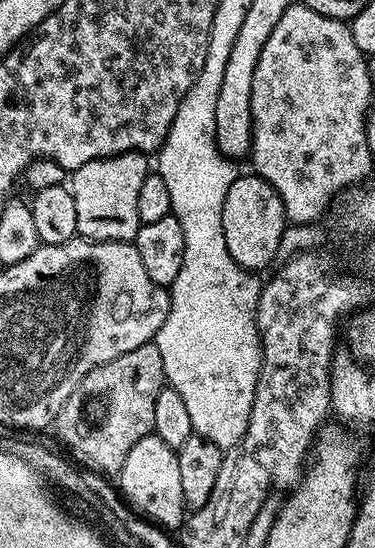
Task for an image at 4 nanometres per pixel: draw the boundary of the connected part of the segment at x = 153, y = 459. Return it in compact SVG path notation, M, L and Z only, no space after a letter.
M151 434L135 442L132 450L128 450L128 458L124 460L124 466L116 477L116 484L126 503L145 519L166 530L181 529L188 509L180 482L178 453L160 437Z

